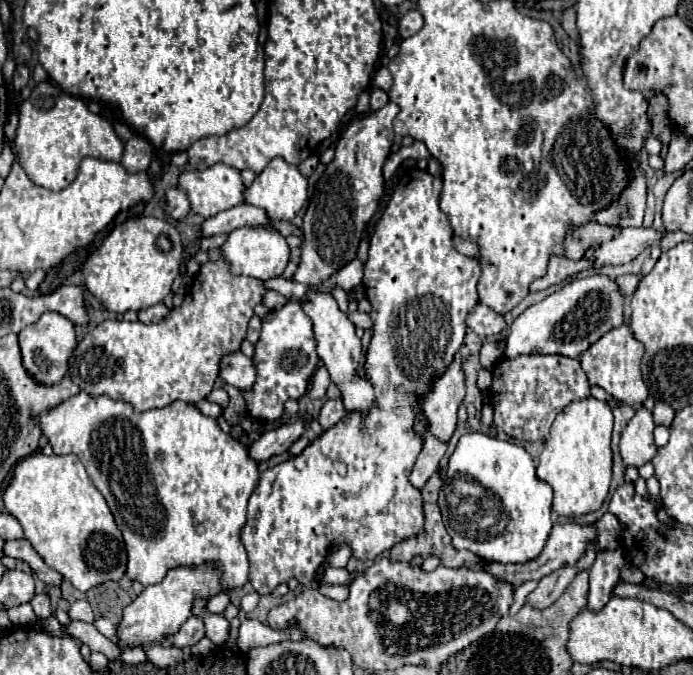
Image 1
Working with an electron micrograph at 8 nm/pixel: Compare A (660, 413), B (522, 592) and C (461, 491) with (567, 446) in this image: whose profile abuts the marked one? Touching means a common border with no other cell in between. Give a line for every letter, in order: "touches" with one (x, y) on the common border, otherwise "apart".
A: apart
B: apart
C: touches (547, 483)

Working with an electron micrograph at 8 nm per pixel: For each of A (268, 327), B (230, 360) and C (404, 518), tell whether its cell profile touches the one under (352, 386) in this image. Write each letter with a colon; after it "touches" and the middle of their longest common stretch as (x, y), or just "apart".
A: touches (312, 330)
B: apart
C: touches (373, 398)

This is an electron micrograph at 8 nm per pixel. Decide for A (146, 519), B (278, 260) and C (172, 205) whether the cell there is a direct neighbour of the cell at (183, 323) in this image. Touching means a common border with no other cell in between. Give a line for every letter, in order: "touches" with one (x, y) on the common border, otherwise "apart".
A: touches (132, 405)
B: touches (239, 274)
C: apart

